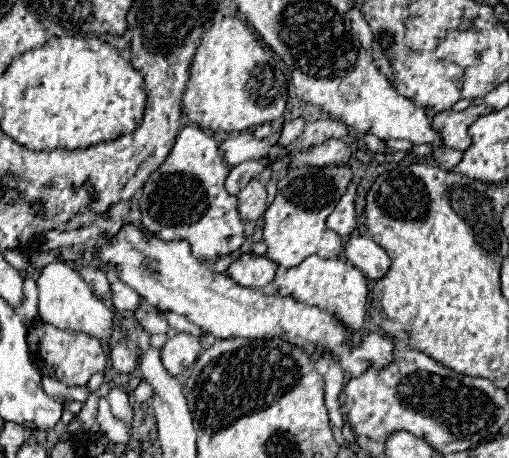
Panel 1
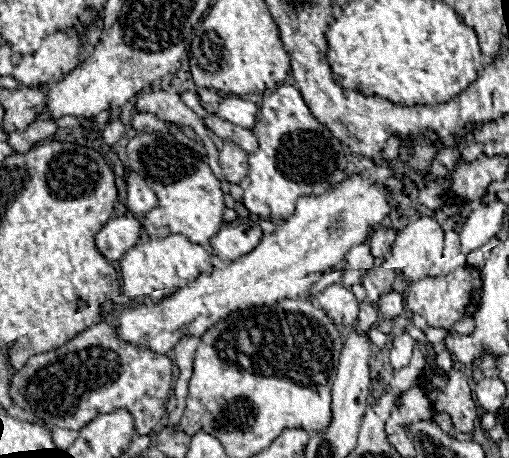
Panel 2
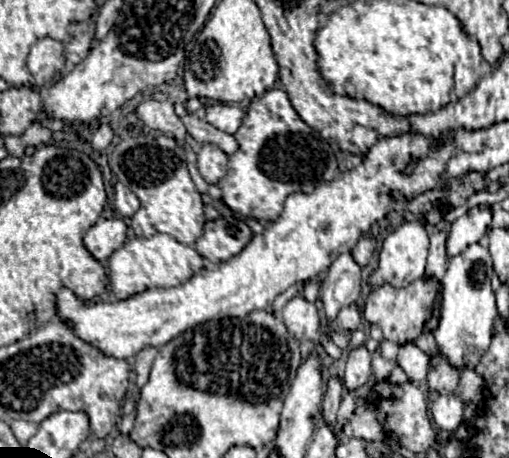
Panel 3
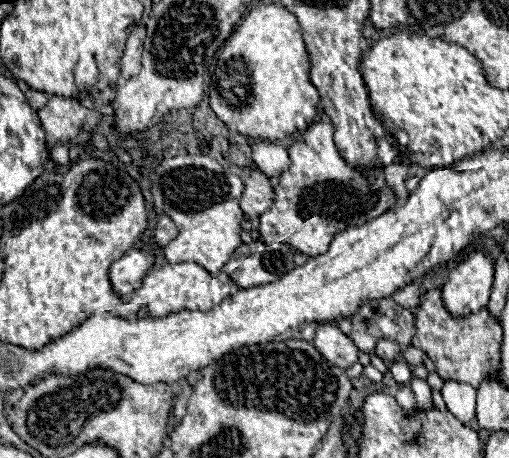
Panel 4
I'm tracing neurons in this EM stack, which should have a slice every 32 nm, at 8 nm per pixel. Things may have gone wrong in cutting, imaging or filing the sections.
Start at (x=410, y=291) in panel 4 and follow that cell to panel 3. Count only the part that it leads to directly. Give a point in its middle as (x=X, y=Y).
(x=364, y=252)

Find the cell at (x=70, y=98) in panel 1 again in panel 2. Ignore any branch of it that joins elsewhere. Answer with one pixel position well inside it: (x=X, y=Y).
(x=392, y=42)

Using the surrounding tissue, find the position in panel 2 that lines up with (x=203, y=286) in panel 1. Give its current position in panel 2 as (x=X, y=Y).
(x=287, y=246)

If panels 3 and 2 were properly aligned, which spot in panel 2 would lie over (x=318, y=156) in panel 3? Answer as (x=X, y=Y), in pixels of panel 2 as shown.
(x=328, y=155)

